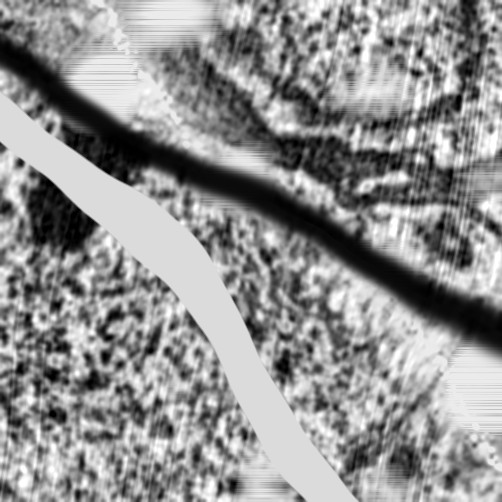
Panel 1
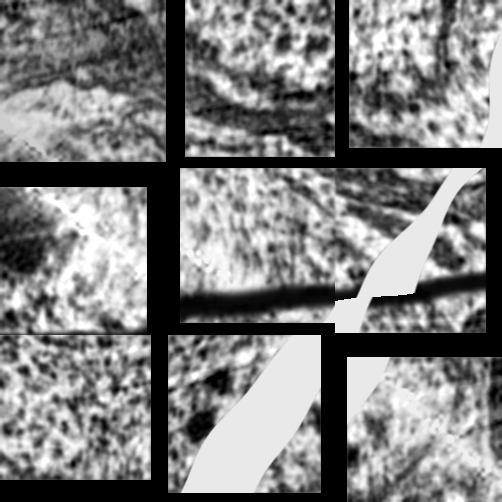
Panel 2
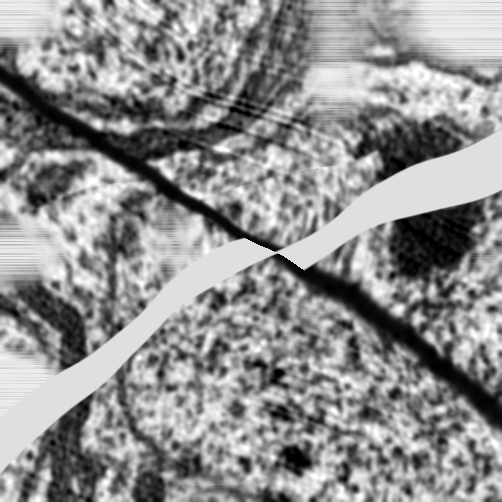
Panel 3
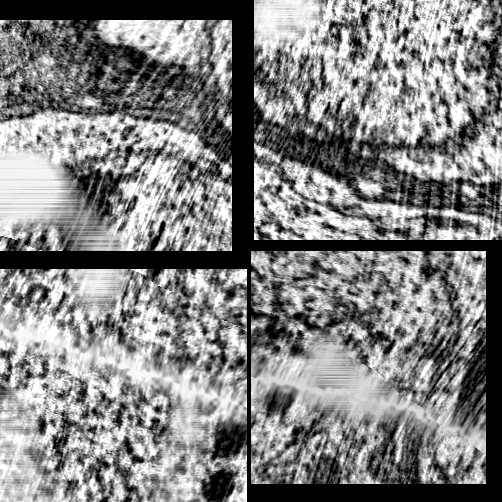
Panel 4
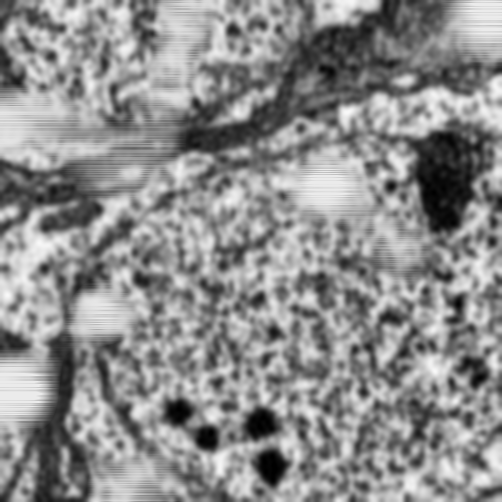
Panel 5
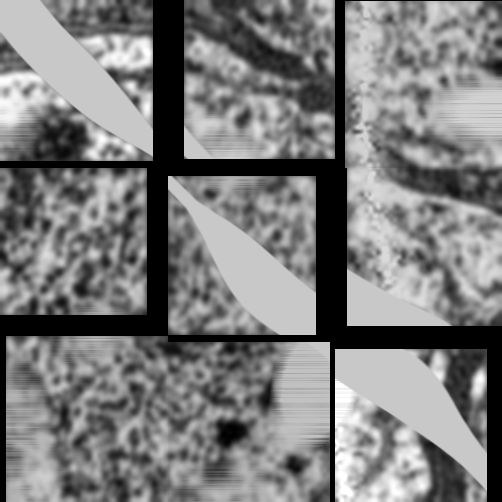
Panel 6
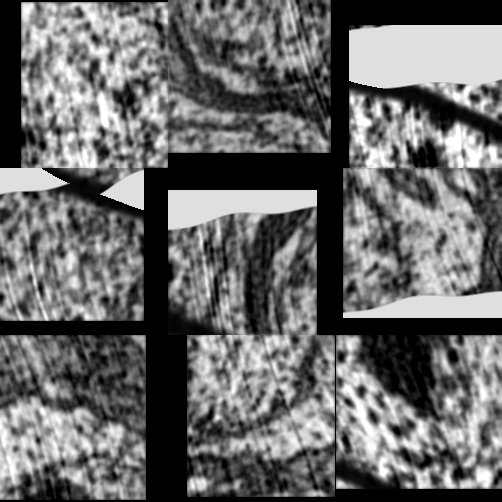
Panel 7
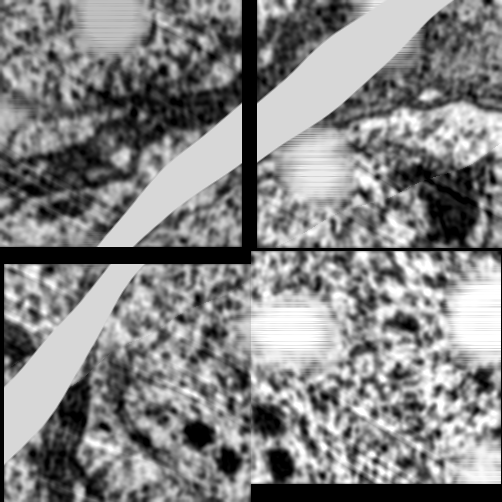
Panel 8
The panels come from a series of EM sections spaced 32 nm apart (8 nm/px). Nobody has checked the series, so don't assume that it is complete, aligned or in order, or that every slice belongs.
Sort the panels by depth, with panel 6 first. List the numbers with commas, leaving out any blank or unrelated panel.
6, 4, 8, 5, 7, 2, 3, 1

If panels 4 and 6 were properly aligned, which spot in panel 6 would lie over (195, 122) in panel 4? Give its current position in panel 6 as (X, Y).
(221, 26)

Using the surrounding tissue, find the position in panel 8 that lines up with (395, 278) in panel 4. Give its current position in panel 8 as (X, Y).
(141, 315)

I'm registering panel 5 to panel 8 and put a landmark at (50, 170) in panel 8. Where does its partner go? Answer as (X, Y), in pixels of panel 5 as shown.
(62, 182)

